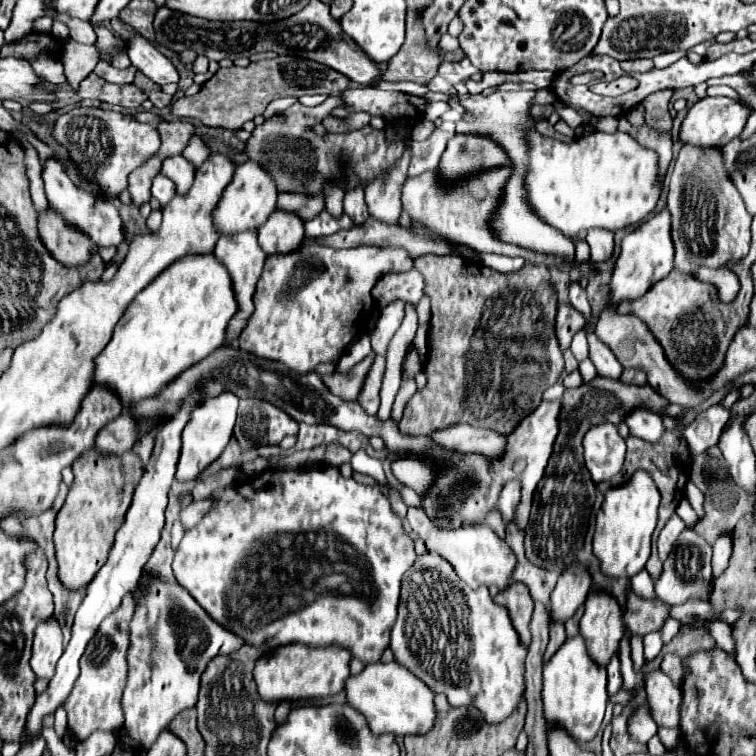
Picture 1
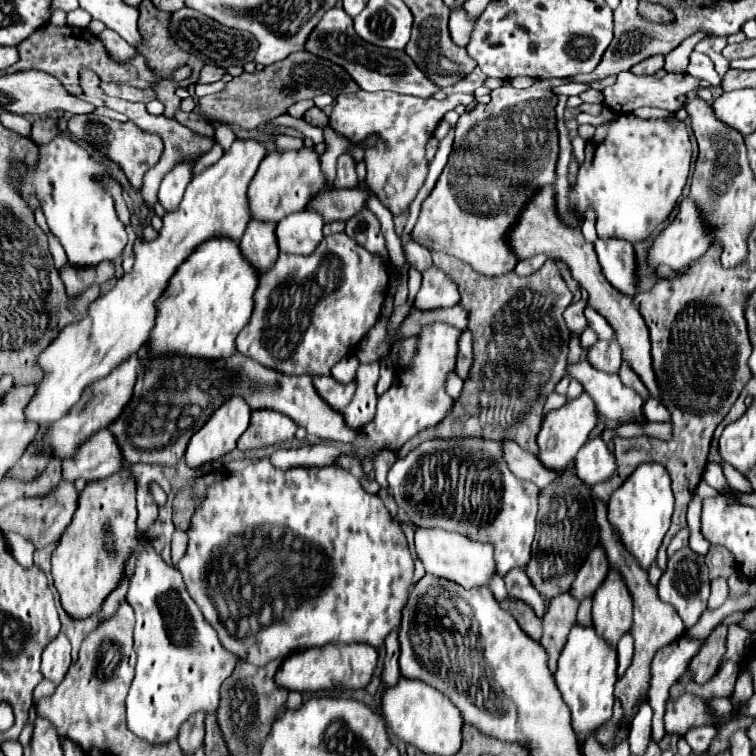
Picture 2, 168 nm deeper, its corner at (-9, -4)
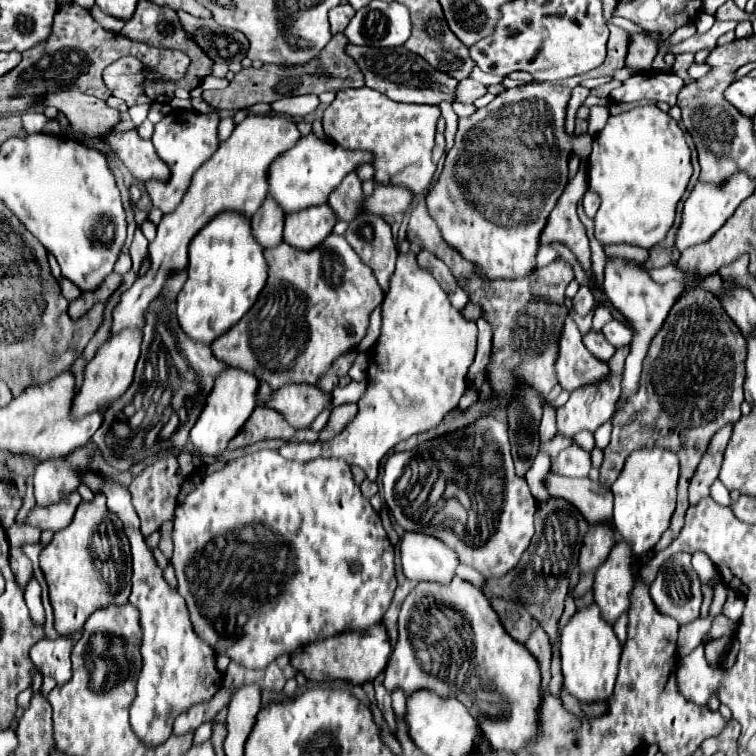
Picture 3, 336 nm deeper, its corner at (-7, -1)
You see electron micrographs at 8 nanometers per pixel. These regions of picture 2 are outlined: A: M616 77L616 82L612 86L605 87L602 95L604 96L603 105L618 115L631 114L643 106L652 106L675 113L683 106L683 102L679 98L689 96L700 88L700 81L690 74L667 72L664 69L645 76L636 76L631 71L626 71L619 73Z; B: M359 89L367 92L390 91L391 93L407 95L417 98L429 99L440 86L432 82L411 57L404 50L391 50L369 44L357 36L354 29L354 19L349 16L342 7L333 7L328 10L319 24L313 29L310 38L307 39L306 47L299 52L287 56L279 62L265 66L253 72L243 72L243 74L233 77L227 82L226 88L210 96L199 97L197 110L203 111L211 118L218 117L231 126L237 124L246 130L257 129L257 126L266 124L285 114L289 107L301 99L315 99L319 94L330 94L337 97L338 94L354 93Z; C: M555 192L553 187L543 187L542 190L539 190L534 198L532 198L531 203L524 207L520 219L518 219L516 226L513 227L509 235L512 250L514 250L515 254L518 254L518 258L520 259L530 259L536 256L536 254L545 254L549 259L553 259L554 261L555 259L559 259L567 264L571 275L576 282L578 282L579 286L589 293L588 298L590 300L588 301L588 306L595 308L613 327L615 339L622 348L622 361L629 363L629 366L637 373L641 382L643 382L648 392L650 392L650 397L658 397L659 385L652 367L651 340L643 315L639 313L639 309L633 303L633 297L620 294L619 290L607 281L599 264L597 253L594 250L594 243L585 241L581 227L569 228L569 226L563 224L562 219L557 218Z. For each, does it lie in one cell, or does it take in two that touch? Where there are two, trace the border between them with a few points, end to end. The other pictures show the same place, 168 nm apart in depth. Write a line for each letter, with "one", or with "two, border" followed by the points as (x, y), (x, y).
A: one
B: two, border (304, 48), (340, 65), (360, 88)
C: one

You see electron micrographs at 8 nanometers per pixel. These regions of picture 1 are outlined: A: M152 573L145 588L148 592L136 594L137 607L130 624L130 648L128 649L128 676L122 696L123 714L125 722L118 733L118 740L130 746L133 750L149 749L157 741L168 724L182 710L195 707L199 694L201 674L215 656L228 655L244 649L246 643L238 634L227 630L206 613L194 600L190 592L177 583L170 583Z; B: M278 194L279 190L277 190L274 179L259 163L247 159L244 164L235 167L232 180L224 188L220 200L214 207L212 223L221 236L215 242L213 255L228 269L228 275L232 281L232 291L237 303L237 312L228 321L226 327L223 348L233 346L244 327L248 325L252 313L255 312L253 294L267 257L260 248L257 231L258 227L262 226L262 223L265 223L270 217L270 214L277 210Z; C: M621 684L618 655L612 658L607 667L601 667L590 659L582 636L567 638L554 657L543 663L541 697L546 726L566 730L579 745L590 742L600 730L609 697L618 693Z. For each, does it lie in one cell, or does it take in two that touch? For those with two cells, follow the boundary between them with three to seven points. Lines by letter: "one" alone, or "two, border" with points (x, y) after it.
A: one
B: two, border (256, 231), (248, 229), (221, 235)
C: two, border (605, 667), (606, 690), (609, 696)

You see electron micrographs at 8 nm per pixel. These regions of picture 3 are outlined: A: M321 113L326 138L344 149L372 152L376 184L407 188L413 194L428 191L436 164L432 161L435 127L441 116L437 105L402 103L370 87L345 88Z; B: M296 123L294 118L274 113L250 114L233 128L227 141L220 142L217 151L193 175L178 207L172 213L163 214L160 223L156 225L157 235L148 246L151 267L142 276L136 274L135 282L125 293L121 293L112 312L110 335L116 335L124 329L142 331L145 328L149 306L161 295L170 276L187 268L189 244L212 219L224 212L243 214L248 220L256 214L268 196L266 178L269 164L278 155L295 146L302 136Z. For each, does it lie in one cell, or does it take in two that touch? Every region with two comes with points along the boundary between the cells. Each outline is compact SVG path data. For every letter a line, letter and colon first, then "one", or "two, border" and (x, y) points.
A: one
B: one

